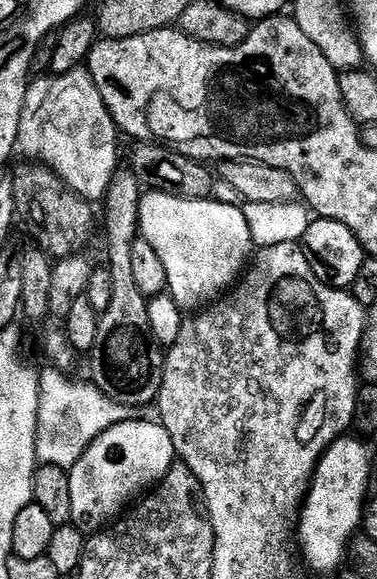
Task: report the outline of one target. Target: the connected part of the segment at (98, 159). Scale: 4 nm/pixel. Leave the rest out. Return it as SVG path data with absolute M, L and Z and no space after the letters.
M74 72L56 76L41 76L25 91L25 103L21 109L21 119L17 129L17 150L25 153L26 159L50 168L62 179L68 189L80 198L97 204L109 193L113 185L113 175L118 173L117 138L119 131L103 104L103 96L93 86L88 73Z

